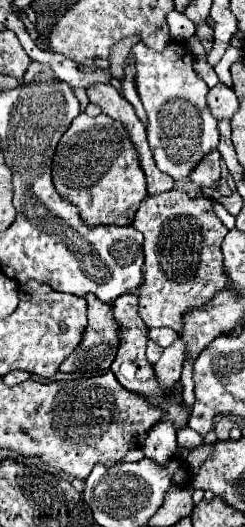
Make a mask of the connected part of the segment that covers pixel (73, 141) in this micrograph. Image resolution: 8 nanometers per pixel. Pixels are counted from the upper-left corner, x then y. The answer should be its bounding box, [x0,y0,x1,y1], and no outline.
[52,113,148,227]

